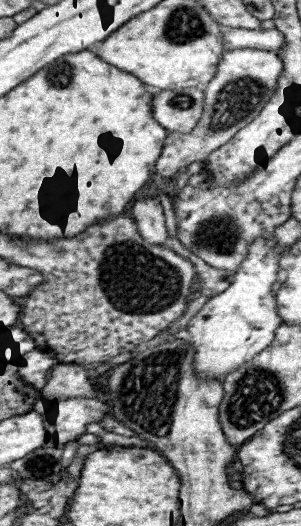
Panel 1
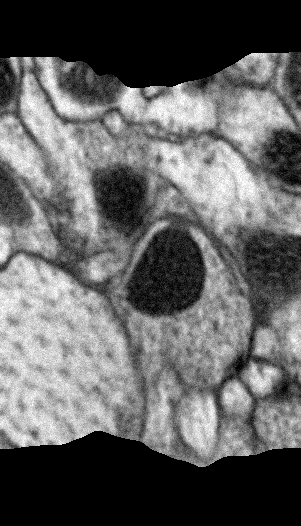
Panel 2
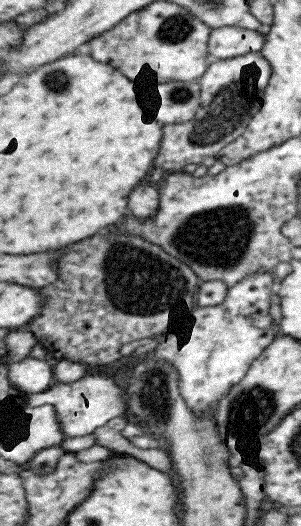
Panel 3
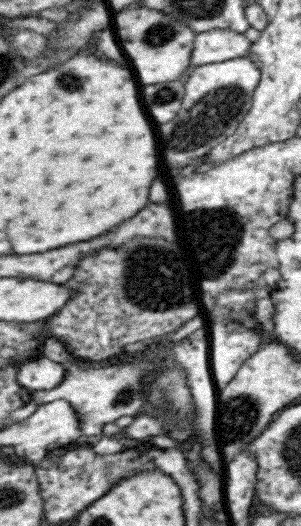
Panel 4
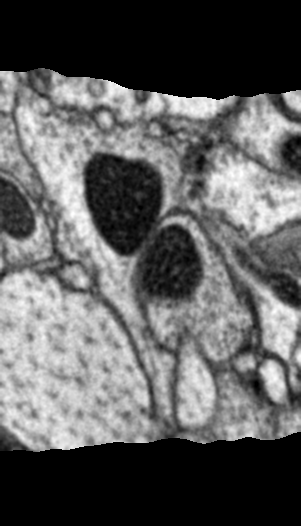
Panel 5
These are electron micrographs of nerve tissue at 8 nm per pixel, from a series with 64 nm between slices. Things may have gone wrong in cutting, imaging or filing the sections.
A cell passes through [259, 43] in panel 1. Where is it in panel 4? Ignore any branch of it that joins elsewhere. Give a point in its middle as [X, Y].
[216, 46]

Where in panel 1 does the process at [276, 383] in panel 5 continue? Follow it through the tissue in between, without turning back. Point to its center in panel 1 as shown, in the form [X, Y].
[34, 367]

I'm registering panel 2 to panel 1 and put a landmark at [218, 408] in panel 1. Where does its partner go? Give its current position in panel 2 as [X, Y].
[294, 193]

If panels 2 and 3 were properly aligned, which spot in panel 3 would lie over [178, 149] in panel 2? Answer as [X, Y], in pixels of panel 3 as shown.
[264, 293]

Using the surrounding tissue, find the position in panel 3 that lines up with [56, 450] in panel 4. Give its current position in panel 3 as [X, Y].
[45, 452]

